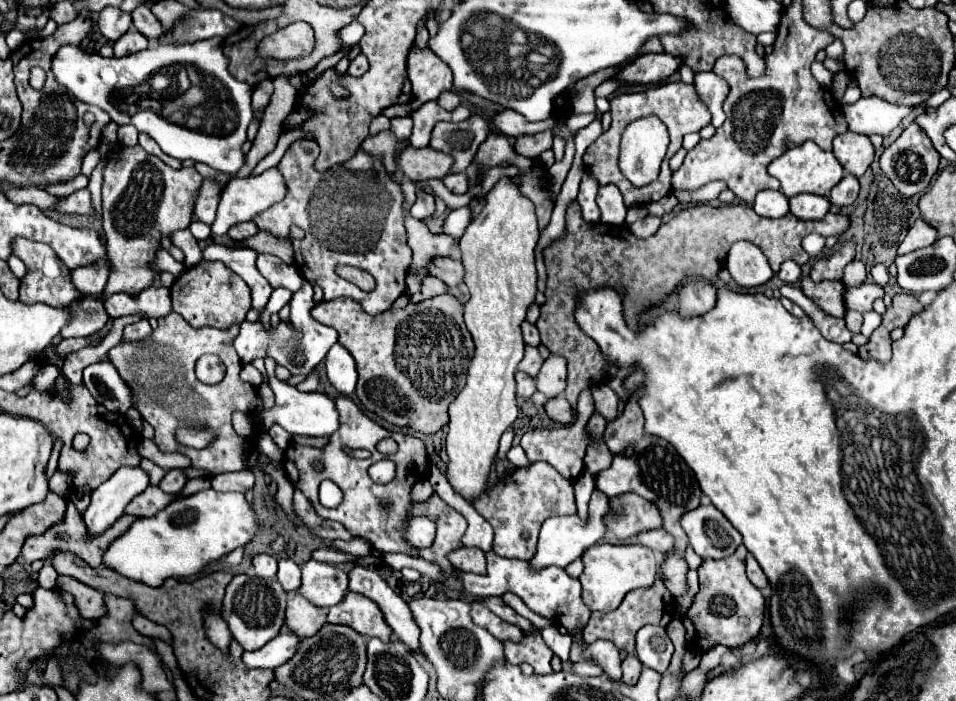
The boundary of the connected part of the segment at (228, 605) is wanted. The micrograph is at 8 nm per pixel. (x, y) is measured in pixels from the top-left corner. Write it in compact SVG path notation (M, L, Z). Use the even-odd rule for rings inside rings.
M238 575L226 587L222 617L228 623L232 637L246 651L256 651L264 647L270 639L274 639L282 629L286 619L286 591L282 589L282 585L278 585L278 581L260 579L254 575Z

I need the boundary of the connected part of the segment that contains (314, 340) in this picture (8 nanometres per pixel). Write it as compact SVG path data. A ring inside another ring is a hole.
M304 281L304 285L294 293L292 301L290 301L290 319L288 323L280 321L278 327L270 327L264 331L264 323L256 321L244 321L240 325L240 333L234 339L234 349L238 353L238 357L242 359L242 363L252 363L254 359L274 359L278 365L286 367L290 373L294 375L308 375L310 371L316 369L316 365L326 357L328 349L336 343L338 333L328 327L322 325L320 321L316 321L310 315L310 309L316 305L314 301L314 287L312 283Z

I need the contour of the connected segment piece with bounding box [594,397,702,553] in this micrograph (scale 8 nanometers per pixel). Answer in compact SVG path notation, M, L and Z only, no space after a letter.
M632 397L626 403L624 413L606 425L604 441L612 451L614 459L606 471L600 471L596 475L594 479L596 489L608 497L618 497L630 491L630 493L638 493L644 499L654 501L662 513L664 529L676 537L674 551L682 553L688 545L688 537L680 525L680 517L700 505L702 491L694 473L688 469L688 465L682 461L676 449L668 441L658 439L644 431L644 417L638 407L638 397Z

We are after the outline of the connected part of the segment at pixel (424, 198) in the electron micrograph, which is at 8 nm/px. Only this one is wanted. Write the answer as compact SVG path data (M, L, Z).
M418 191L418 199L416 203L410 207L410 215L414 219L420 219L420 221L426 221L434 215L434 197L430 193L424 193L424 191Z

